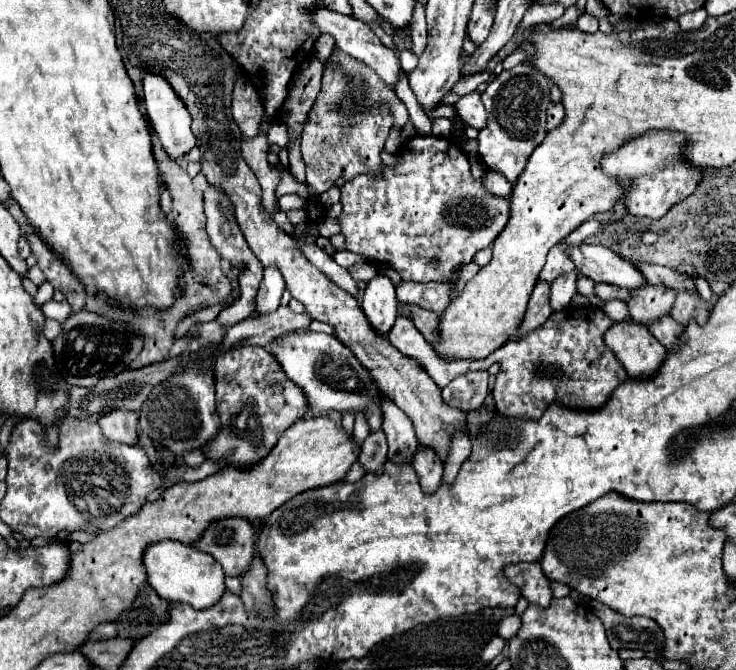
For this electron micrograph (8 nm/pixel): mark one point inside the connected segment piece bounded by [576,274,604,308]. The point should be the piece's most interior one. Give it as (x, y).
(586, 287)

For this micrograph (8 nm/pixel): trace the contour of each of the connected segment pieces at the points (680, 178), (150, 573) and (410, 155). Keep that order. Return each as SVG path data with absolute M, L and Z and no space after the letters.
M650 130L648 134L636 136L616 150L602 156L600 166L606 176L618 178L624 184L622 206L630 216L648 216L648 218L662 218L676 202L688 198L698 182L702 180L704 168L692 166L686 160L686 146L688 138L674 130Z
M172 540L152 542L144 550L142 562L146 566L148 584L164 600L186 602L186 604L194 606L196 610L202 610L202 608L214 606L226 590L222 566L212 556L208 556L208 554L188 546L188 544L182 544L182 542L172 542Z
M412 136L408 140L402 142L400 152L398 152L398 164L394 168L384 166L382 174L358 174L356 178L344 182L340 186L340 204L342 204L342 214L338 216L338 224L340 224L340 232L346 238L346 250L364 256L370 264L388 264L390 268L394 268L402 280L412 280L412 282L450 282L452 272L456 272L462 264L472 262L474 254L486 246L492 246L492 242L498 238L498 234L504 230L504 226L508 224L510 218L510 200L508 198L494 198L494 194L488 194L488 190L484 190L482 178L472 178L470 174L470 162L466 158L466 154L450 144L446 138L438 138L438 136Z

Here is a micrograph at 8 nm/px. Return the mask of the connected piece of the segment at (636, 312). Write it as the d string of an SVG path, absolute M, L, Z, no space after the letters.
M644 284L636 290L630 290L630 298L626 300L630 318L642 324L648 324L660 316L666 316L674 304L676 292L666 286Z

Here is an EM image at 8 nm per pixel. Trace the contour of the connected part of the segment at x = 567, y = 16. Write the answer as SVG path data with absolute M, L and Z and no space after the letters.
M572 6L565 11L565 13L558 19L551 22L552 28L559 28L565 25L576 25L579 19L579 12L576 6Z

